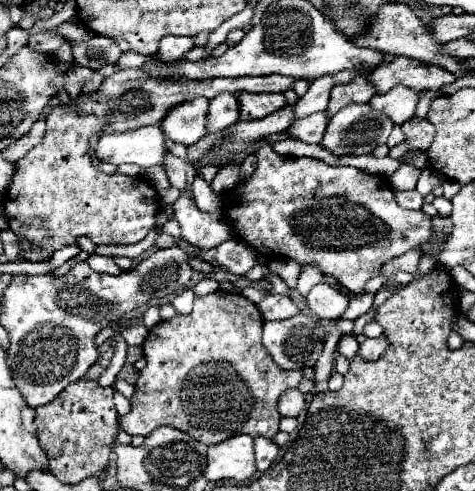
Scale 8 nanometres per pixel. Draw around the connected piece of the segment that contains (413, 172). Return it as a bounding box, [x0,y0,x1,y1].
[389,163,421,193]

